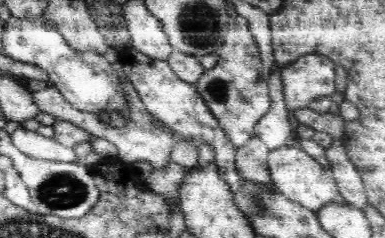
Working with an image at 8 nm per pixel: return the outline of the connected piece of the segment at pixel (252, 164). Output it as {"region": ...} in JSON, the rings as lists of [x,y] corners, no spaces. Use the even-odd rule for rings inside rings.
{"region":[[[257,136],[248,139],[236,149],[235,162],[243,178],[254,179],[261,185],[274,186],[268,167],[270,150]]]}

